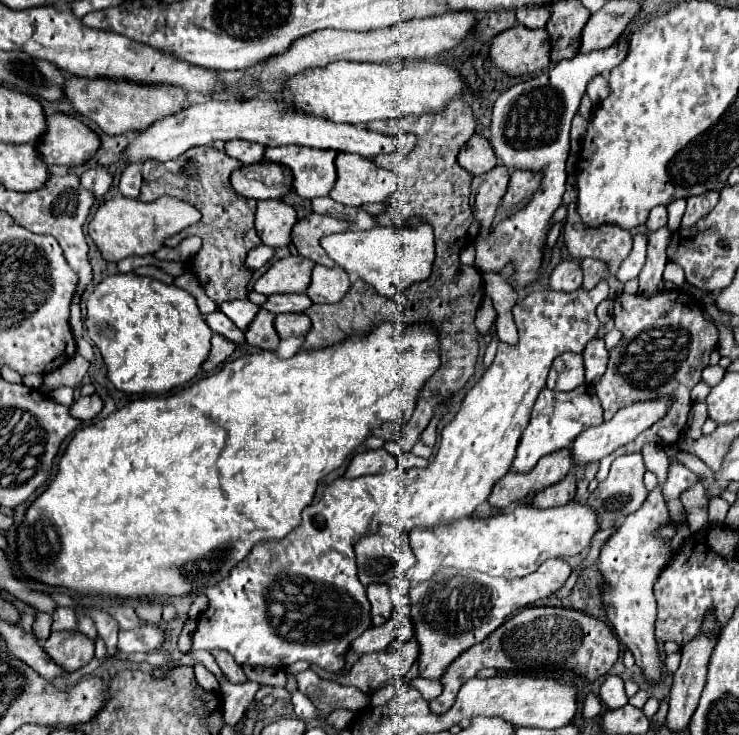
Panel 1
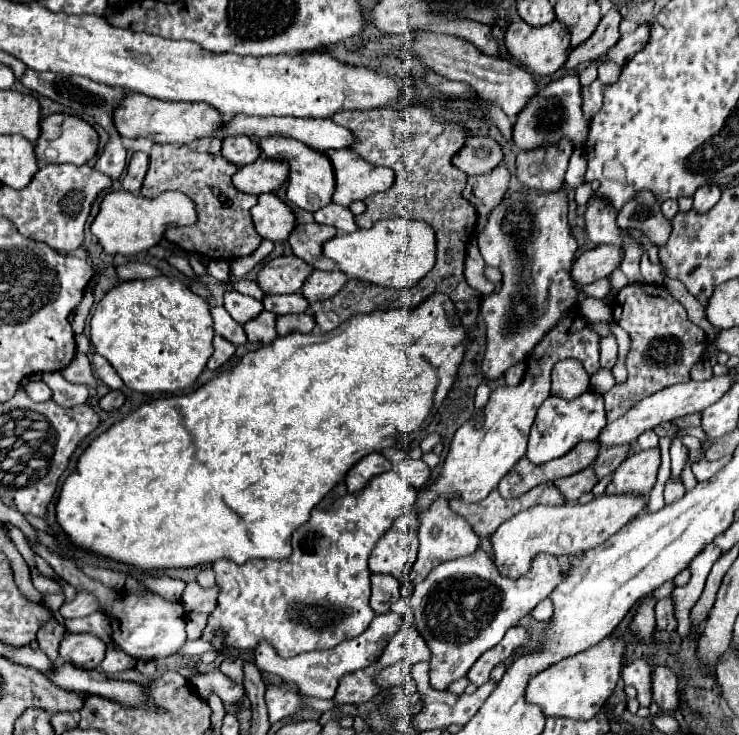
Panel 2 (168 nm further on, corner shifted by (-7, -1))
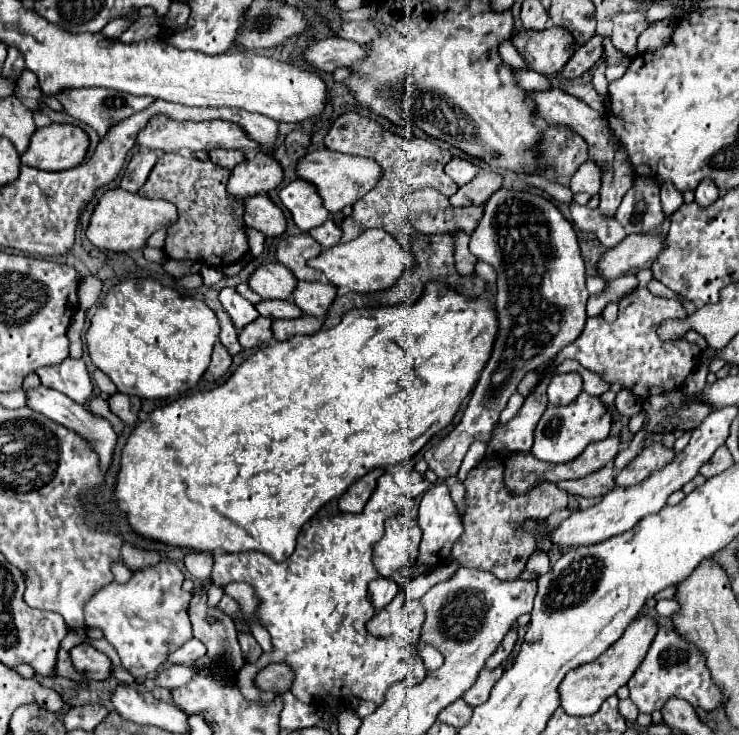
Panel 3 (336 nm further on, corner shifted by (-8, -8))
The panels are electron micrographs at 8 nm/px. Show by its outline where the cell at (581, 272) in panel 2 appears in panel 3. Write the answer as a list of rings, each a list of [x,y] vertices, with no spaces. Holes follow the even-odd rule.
[[[631,234],[599,258],[597,272],[605,280],[615,280],[625,274],[637,274],[643,268],[651,268],[653,260],[661,250],[661,238],[651,234]]]

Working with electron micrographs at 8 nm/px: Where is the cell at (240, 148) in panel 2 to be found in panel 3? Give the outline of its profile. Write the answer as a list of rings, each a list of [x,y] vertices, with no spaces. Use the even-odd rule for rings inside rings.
[[[211,150],[209,158],[217,166],[233,170],[233,166],[237,166],[239,162],[245,162],[245,152],[241,152],[241,150]]]

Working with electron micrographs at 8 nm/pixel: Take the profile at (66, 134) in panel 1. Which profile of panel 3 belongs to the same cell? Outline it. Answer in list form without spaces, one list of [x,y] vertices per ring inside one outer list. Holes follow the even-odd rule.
[[[49,124],[35,130],[21,162],[39,170],[61,172],[79,166],[87,148],[89,136],[83,128],[73,124]]]

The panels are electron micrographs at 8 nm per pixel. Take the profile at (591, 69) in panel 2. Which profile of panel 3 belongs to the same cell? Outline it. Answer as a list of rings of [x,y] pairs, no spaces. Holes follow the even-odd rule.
[[[609,36],[604,37],[604,55],[607,65],[614,65],[620,62],[628,62],[629,58],[624,56],[619,50],[617,50],[612,42],[611,38]]]

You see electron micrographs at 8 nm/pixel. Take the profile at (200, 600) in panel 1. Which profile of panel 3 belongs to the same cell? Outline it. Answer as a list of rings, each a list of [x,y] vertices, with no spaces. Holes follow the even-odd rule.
[[[191,552],[191,554],[185,556],[185,566],[187,566],[189,574],[195,576],[199,582],[209,582],[213,558],[211,558],[211,554],[195,554],[195,552]]]

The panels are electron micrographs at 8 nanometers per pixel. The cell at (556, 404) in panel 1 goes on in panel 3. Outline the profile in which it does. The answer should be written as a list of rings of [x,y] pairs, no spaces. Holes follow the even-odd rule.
[[[581,392],[577,400],[571,402],[569,406],[557,406],[557,408],[549,406],[545,410],[535,428],[535,444],[531,448],[531,454],[537,460],[545,460],[551,464],[565,464],[575,460],[585,450],[587,444],[607,438],[609,430],[611,430],[611,416],[607,408],[601,404],[599,398]]]

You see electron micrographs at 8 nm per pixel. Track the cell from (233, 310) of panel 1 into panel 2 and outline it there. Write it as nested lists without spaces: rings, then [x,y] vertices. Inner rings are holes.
[[[224,291],[224,309],[232,315],[234,321],[238,321],[240,325],[244,321],[254,319],[256,315],[260,315],[260,311],[264,311],[262,301],[242,295],[238,291]]]

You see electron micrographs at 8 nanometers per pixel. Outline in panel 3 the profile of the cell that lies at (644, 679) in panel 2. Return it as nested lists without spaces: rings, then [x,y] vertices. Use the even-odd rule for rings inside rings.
[[[661,628],[657,636],[651,642],[651,648],[645,656],[645,660],[639,664],[631,680],[627,682],[631,692],[631,702],[639,708],[639,712],[651,714],[653,710],[661,710],[661,706],[669,698],[683,698],[691,706],[699,706],[703,710],[713,710],[723,704],[723,694],[719,686],[713,686],[709,670],[705,666],[705,658],[699,654],[699,650],[689,644],[681,634]]]

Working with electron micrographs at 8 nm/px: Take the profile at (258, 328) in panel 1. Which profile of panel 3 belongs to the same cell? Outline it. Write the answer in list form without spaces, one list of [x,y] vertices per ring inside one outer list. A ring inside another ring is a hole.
[[[259,316],[257,320],[253,320],[251,324],[247,324],[241,332],[239,332],[239,342],[243,348],[255,348],[259,344],[267,344],[273,340],[273,332],[271,332],[271,322],[269,318]]]

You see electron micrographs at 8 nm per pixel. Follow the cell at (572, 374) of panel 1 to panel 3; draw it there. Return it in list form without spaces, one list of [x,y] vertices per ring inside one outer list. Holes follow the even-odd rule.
[[[573,372],[555,374],[547,388],[547,396],[553,406],[563,406],[563,404],[567,406],[581,392],[583,392],[583,380],[579,378],[579,374],[573,374]]]

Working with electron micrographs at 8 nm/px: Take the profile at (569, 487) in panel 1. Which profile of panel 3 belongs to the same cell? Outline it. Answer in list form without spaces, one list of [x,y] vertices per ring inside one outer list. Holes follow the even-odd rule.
[[[609,462],[605,468],[581,478],[581,480],[563,480],[559,482],[557,486],[567,490],[569,494],[573,496],[583,496],[583,498],[597,498],[597,496],[603,496],[607,494],[609,490],[615,488],[615,482],[613,482],[613,464]]]

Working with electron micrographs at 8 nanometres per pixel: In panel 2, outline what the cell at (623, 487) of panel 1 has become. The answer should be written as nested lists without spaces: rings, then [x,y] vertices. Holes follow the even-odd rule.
[[[660,449],[636,451],[612,475],[606,493],[642,493],[648,495],[656,483],[660,467]]]

